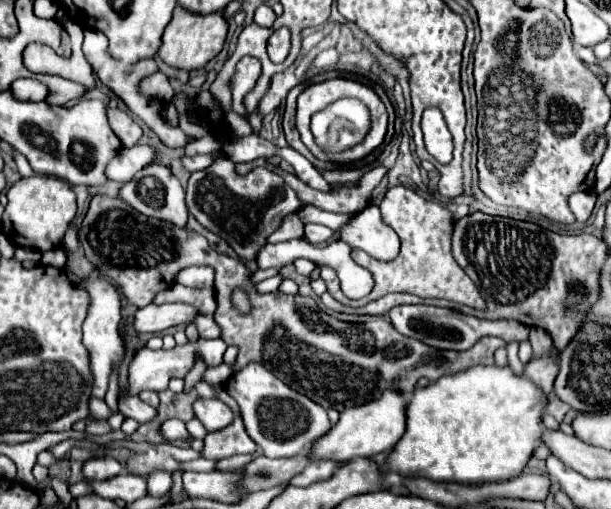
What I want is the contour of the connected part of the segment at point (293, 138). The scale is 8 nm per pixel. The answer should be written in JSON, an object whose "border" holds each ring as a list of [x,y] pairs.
{"border":[[[297,86],[297,88],[293,88],[291,92],[289,92],[289,96],[287,96],[287,106],[285,106],[285,136],[287,136],[287,142],[289,142],[289,146],[293,148],[293,150],[297,150],[299,154],[303,154],[307,160],[313,160],[313,162],[317,162],[315,160],[315,156],[305,148],[305,144],[301,142],[301,138],[299,138],[299,132],[297,132],[297,128],[295,128],[295,100],[297,100],[297,96],[301,94],[301,86]]]}

